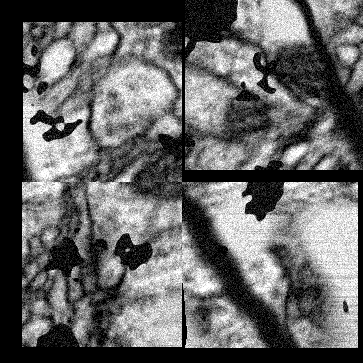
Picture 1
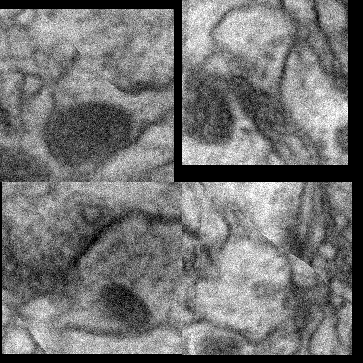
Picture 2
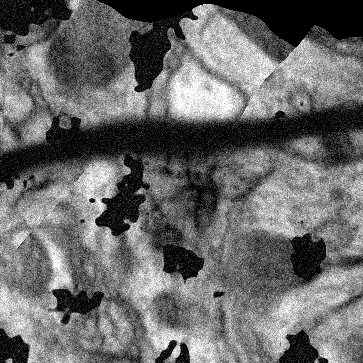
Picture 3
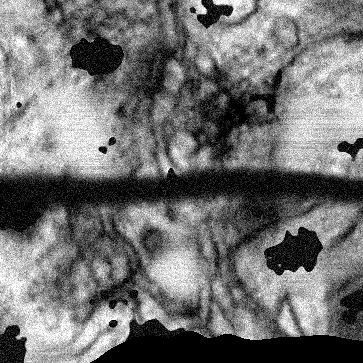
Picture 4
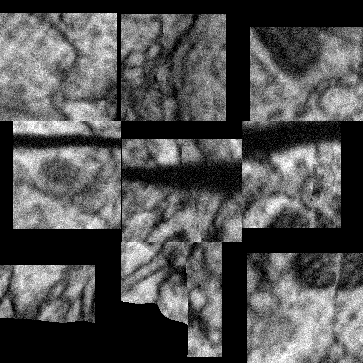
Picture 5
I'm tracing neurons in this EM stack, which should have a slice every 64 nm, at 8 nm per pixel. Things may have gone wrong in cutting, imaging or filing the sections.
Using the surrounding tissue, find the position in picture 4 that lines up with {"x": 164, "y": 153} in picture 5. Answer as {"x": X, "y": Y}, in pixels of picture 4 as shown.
{"x": 184, "y": 157}

